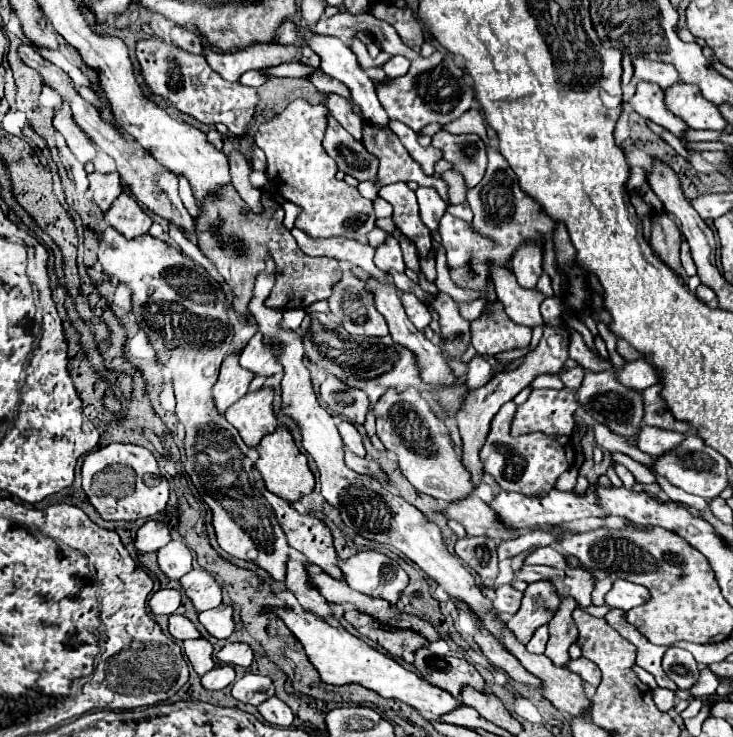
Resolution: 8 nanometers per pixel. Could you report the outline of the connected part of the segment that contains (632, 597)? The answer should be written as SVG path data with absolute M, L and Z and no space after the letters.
M621 578L613 582L613 588L605 596L605 604L613 608L621 608L625 612L635 606L645 604L647 600L649 600L649 590L645 586L639 586L629 580L621 580Z

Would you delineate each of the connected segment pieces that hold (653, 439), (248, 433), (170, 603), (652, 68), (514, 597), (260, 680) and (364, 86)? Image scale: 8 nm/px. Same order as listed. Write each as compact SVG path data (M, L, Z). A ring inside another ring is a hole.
M643 426L639 432L639 440L637 440L637 448L653 458L659 458L665 452L671 452L673 448L677 448L677 444L681 444L681 440L685 440L685 434L679 432L667 432L667 430L659 430L659 428L651 428L651 426Z
M261 388L245 394L225 412L229 424L237 428L239 436L249 448L257 448L263 436L277 430L277 420L271 410L271 404L273 404L273 390Z
M157 590L149 600L151 612L155 616L159 616L159 614L165 614L165 616L175 614L179 604L181 604L181 592L179 590Z
M633 58L633 70L635 70L633 76L643 76L639 80L653 82L659 88L667 88L667 86L679 82L677 70L671 64L651 62L651 60L645 60L645 58Z
M503 584L503 586L497 586L495 588L495 600L493 600L493 608L499 610L499 612L509 612L509 614L515 614L521 606L521 596L523 592L515 590L513 586L509 584Z
M245 674L241 680L237 680L231 688L231 696L239 702L259 706L263 700L269 700L269 696L275 694L271 678L265 676L255 676L255 674Z
M285 22L279 30L277 30L277 44L295 44L299 40L305 40L319 56L321 56L321 70L331 76L331 78L337 78L339 82L343 82L349 90L351 90L351 96L353 96L353 102L361 108L361 116L371 122L375 128L387 128L389 126L389 118L385 116L385 110L381 108L381 102L377 100L377 94L375 94L375 86L373 86L373 80L359 68L357 64L357 58L355 54L351 52L351 48L341 42L339 38L331 38L331 36L317 36L313 32L301 32L301 28L297 28L295 22Z

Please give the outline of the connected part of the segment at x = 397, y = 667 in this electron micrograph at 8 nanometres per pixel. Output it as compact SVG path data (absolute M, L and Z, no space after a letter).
M267 606L263 612L275 614L285 622L285 626L297 636L297 640L303 644L309 662L319 672L321 680L331 686L347 686L347 684L361 684L363 688L369 688L377 694L381 694L387 700L399 700L417 712L421 712L423 718L439 718L445 712L451 712L461 702L455 700L449 692L429 684L427 680L419 678L415 672L405 670L401 664L397 664L391 656L371 648L361 638L349 634L341 626L331 626L327 620L321 620L317 614L311 614L307 610L293 610L291 606Z

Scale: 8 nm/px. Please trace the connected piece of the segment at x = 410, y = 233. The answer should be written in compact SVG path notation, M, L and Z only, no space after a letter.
M395 182L381 188L381 198L393 206L393 222L399 230L417 246L419 254L425 256L431 250L431 236L419 218L419 206L415 192L405 182Z

